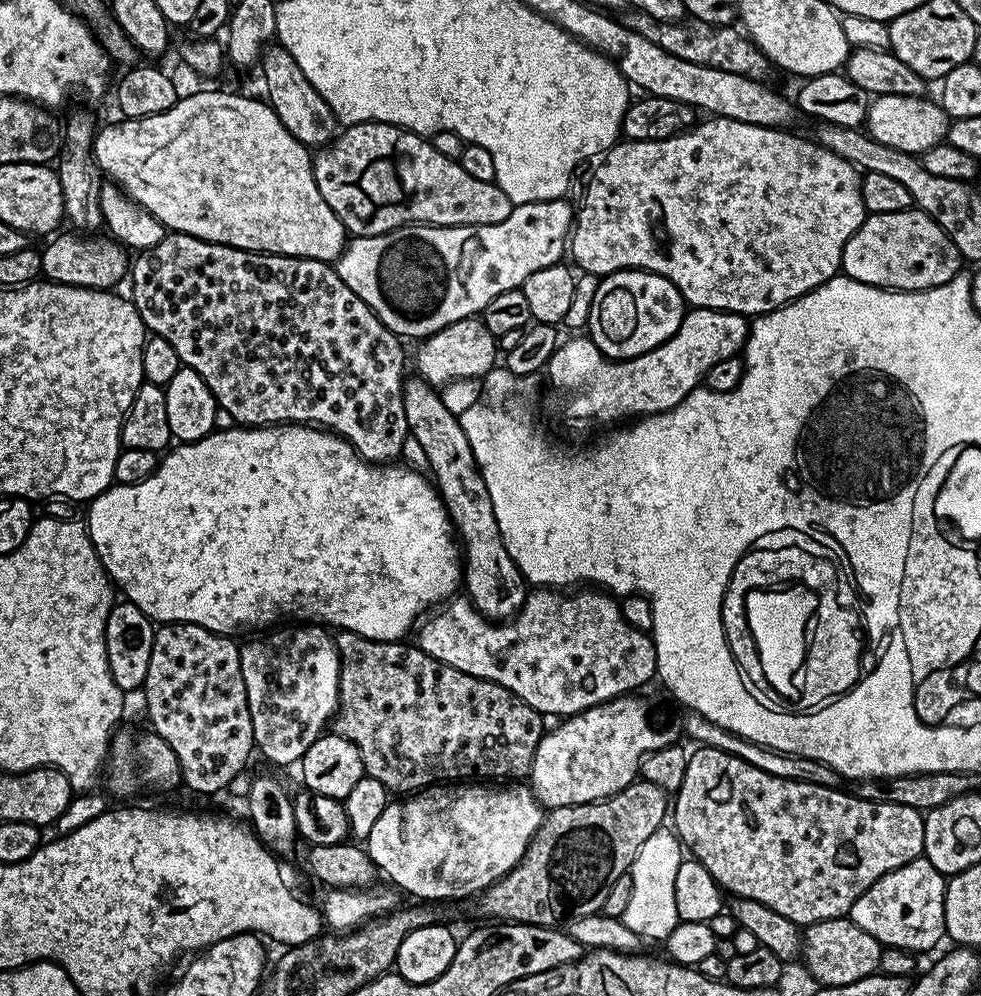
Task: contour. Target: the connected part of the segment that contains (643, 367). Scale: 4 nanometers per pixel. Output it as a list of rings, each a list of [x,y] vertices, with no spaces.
[[[689,307],[678,330],[665,344],[629,360],[603,356],[587,335],[573,335],[576,336],[573,340],[565,344],[563,341],[557,347],[546,369],[553,390],[564,392],[560,416],[565,426],[584,432],[595,424],[615,425],[632,417],[653,416],[678,406],[682,398],[701,387],[714,362],[722,362],[722,358],[735,356],[743,349],[749,327],[749,317],[739,316],[737,312]]]

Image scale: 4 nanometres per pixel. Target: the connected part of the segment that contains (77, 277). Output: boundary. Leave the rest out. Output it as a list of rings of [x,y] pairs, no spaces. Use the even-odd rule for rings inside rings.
[[[100,234],[60,235],[53,235],[47,241],[49,244],[40,252],[40,270],[45,281],[79,288],[112,290],[117,287],[115,284],[123,276],[125,279],[129,275],[130,256],[123,244],[118,244],[115,240]]]

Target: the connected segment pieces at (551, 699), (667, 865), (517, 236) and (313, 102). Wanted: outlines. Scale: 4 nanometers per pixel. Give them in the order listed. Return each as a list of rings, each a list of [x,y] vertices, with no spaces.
[[[540,586],[525,595],[524,604],[515,616],[507,622],[493,622],[473,606],[467,595],[456,594],[439,610],[433,611],[423,621],[424,625],[419,625],[418,647],[430,654],[430,658],[438,658],[438,662],[462,670],[462,674],[474,674],[474,678],[489,680],[510,690],[538,713],[556,714],[559,718],[577,716],[607,700],[635,693],[640,690],[636,688],[657,675],[656,647],[649,633],[634,630],[634,626],[622,618],[620,610],[614,610],[606,624],[592,624],[592,620],[584,620],[584,612],[588,610],[580,610],[584,608],[580,602],[578,590],[571,592]]]
[[[662,826],[646,842],[634,858],[630,873],[633,876],[633,889],[630,900],[622,917],[624,924],[640,936],[641,941],[667,941],[670,930],[679,924],[681,919],[674,900],[674,881],[677,879],[678,866],[686,859],[685,849],[671,827]]]
[[[561,198],[517,204],[510,218],[493,224],[459,224],[449,228],[439,228],[437,224],[404,224],[386,234],[352,236],[334,267],[338,278],[342,278],[396,336],[427,338],[454,322],[479,317],[498,294],[523,288],[530,274],[561,263],[570,244],[574,219],[573,205],[566,201]]]
[[[279,44],[267,45],[261,54],[258,66],[262,68],[267,103],[278,114],[279,121],[304,144],[327,145],[337,131],[338,121],[325,99],[318,94],[314,86],[310,86],[309,79],[299,69],[290,52]]]

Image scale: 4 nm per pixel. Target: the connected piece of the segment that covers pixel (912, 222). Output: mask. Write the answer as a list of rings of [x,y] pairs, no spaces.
[[[919,210],[865,215],[862,226],[858,226],[850,242],[846,242],[842,254],[843,275],[875,288],[898,292],[924,292],[927,288],[942,286],[950,282],[950,278],[954,278],[961,268],[962,257],[954,242],[950,242],[950,238],[942,230],[942,226],[934,222],[934,218]]]

